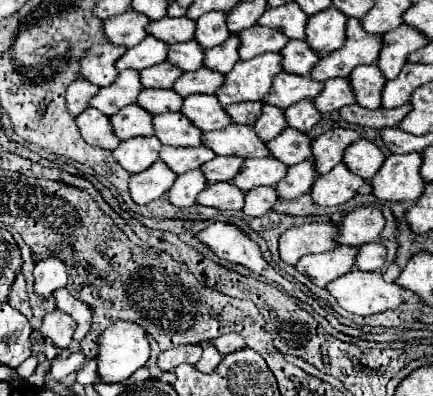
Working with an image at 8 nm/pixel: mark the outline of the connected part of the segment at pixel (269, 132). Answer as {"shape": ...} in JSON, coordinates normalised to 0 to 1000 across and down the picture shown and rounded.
{"shape":[[[612,263],[607,288],[589,308],[589,333],[598,338],[598,348],[621,359],[635,343],[644,343],[644,333],[654,333],[658,323],[663,323],[663,308],[654,303],[654,273],[635,273],[630,263]]]}

